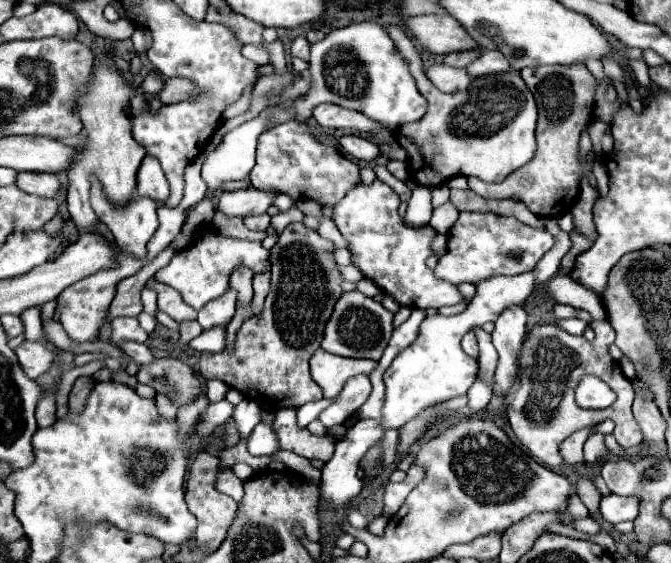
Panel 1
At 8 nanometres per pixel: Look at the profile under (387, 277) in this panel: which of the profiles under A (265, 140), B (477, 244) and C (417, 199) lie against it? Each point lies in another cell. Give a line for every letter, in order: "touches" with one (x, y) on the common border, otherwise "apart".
A: touches (347, 192)
B: touches (442, 279)
C: touches (419, 227)

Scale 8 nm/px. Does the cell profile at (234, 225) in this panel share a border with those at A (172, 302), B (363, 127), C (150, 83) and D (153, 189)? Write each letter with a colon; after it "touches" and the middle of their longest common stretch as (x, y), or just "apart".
A: apart
B: apart
C: apart
D: apart

